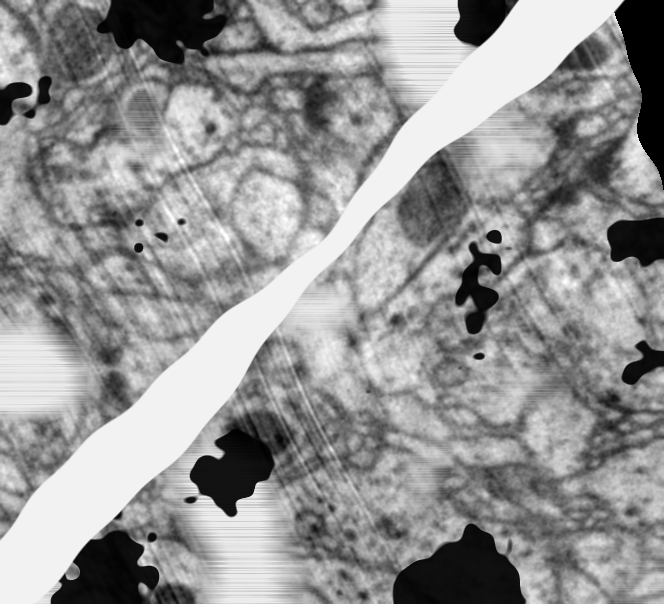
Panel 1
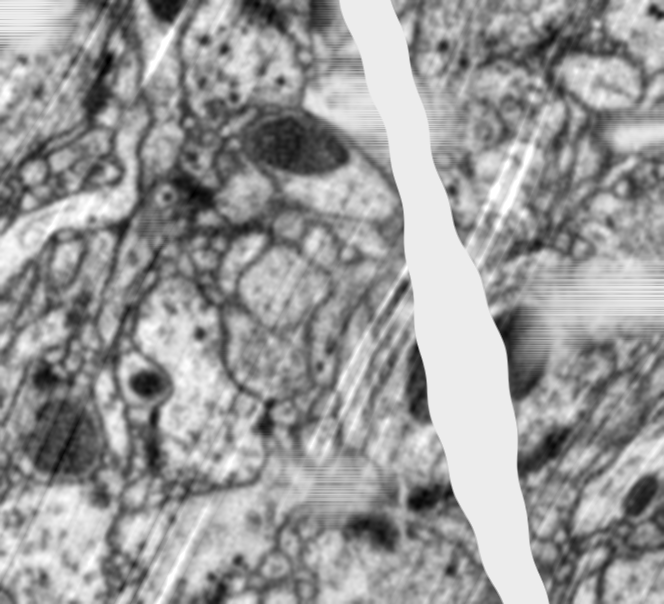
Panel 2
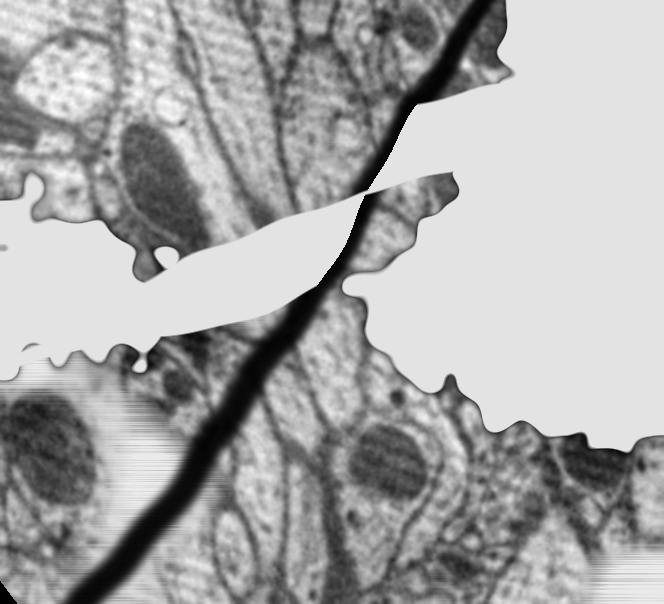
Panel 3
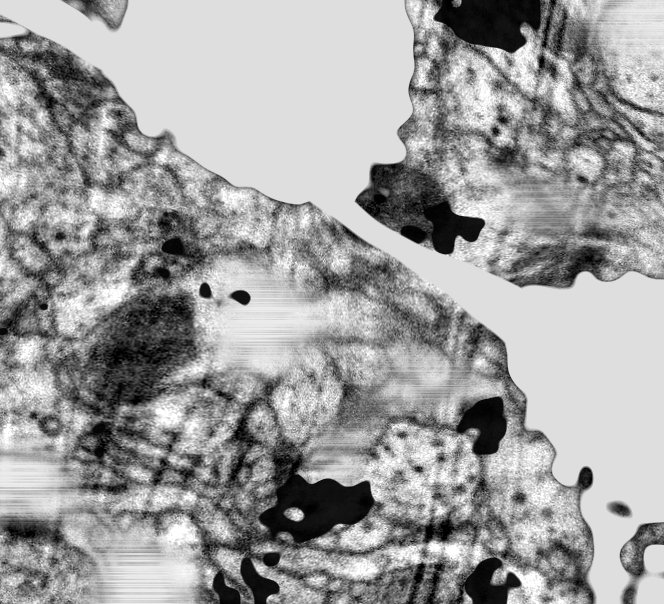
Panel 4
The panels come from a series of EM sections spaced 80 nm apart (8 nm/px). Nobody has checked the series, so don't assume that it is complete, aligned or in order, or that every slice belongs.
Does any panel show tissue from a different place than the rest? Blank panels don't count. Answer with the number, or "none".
3

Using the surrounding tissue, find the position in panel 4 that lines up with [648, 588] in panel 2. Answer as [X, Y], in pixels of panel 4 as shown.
[636, 69]

